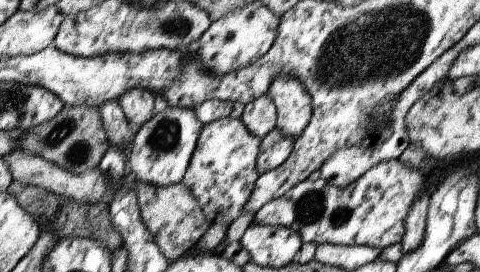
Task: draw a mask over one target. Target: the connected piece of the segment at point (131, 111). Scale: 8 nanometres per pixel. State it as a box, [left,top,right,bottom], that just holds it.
[119,88,155,130]

